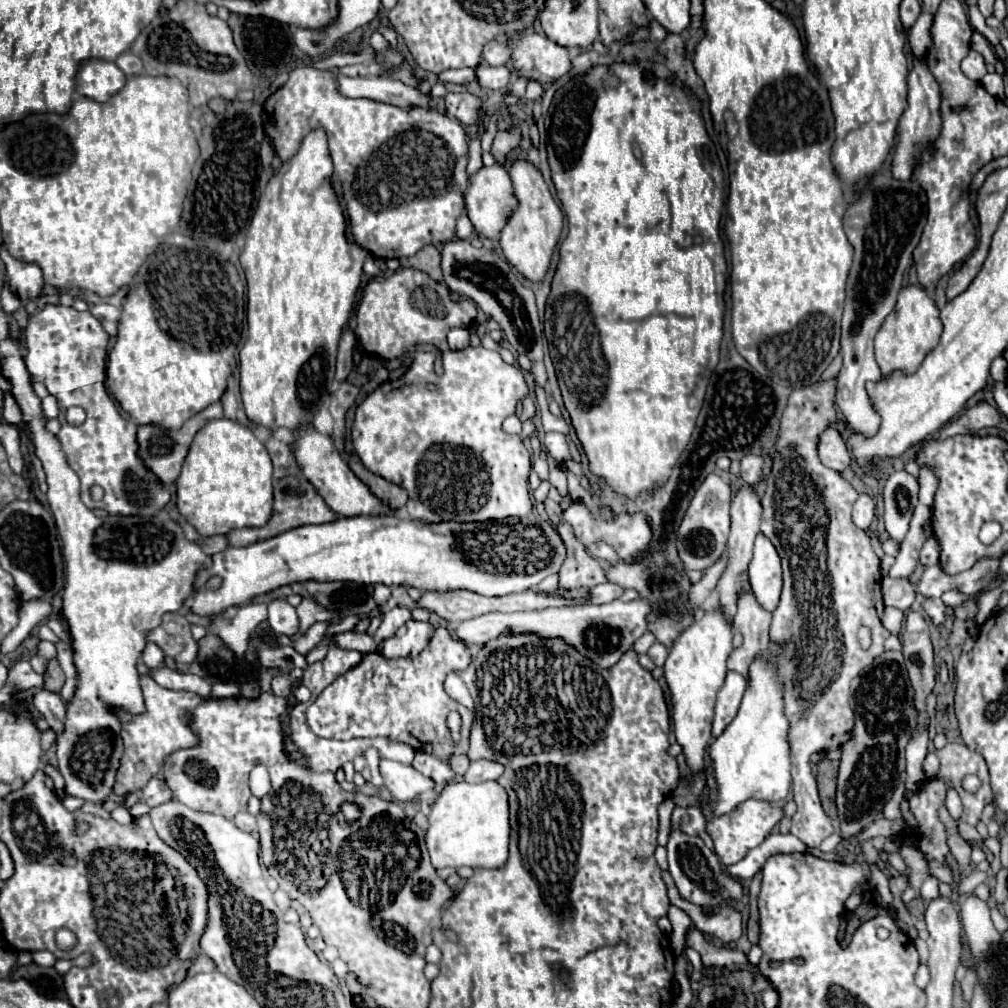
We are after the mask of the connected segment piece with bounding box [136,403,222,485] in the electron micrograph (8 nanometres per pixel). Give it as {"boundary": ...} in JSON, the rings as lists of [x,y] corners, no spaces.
{"boundary":[[[214,403],[208,409],[192,415],[192,419],[188,419],[188,423],[184,423],[178,431],[170,431],[170,429],[158,427],[158,425],[140,425],[136,441],[138,441],[138,455],[140,455],[142,463],[160,479],[160,483],[172,485],[178,479],[178,475],[180,475],[182,461],[184,461],[184,457],[188,453],[188,447],[190,447],[196,431],[200,427],[204,427],[208,421],[220,419],[220,417],[222,417],[222,407],[220,407],[220,403]]]}

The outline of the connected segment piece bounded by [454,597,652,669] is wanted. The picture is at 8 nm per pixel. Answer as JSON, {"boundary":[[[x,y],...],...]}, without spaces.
{"boundary":[[[638,597],[634,601],[610,601],[604,605],[572,605],[572,607],[548,607],[540,611],[518,611],[518,613],[488,613],[476,619],[460,623],[454,633],[466,645],[484,645],[496,639],[504,631],[512,633],[538,633],[540,637],[562,637],[566,643],[576,647],[582,655],[608,669],[620,661],[620,657],[634,645],[634,641],[646,633],[646,617],[652,613],[652,603]]]}

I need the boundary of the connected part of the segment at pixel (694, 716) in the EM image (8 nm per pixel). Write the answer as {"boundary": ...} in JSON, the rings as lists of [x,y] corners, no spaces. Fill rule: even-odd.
{"boundary":[[[704,611],[688,629],[674,641],[670,655],[664,663],[664,677],[672,693],[674,735],[682,745],[686,761],[692,771],[702,771],[704,755],[712,741],[712,719],[716,693],[726,677],[726,659],[732,653],[732,625],[724,619],[724,611]]]}

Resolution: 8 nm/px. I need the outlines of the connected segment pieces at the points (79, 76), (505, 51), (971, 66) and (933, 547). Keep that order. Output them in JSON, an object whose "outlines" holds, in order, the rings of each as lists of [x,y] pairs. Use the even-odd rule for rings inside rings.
{"outlines":[[[[86,59],[76,73],[76,93],[94,101],[108,101],[126,83],[126,75],[116,63],[102,59]]],[[[492,39],[484,45],[482,57],[484,57],[486,65],[500,67],[500,65],[506,65],[506,61],[510,59],[510,49],[506,45],[502,45],[498,39]]],[[[970,51],[970,53],[964,57],[964,61],[962,61],[962,73],[964,73],[966,77],[970,77],[970,79],[974,79],[974,77],[984,77],[984,75],[986,75],[986,63],[984,63],[982,55],[976,53],[976,51]]],[[[930,537],[930,539],[924,543],[922,551],[920,551],[920,563],[922,563],[924,567],[936,565],[936,563],[938,563],[938,555],[940,555],[940,547],[938,547],[938,541],[936,541],[934,537]]]]}

